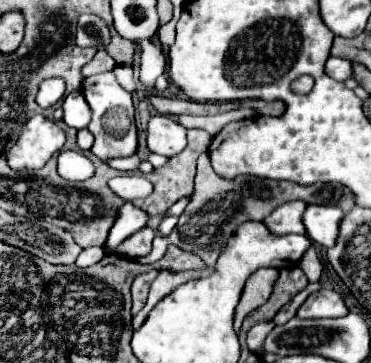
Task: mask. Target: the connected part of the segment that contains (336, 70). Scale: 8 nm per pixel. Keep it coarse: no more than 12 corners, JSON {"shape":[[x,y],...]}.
{"shape":[[329,57],[325,73],[335,81],[353,77],[353,63],[341,57]]}

